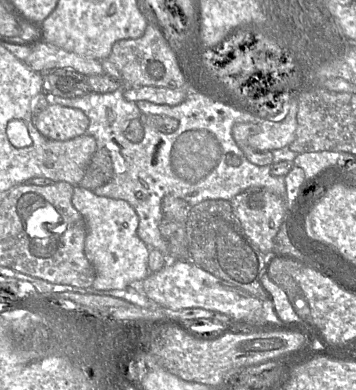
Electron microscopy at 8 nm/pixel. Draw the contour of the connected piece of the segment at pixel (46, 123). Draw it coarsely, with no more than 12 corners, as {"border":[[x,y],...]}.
{"border":[[49,104],[34,126],[50,140],[87,133],[89,119],[78,108]]}

